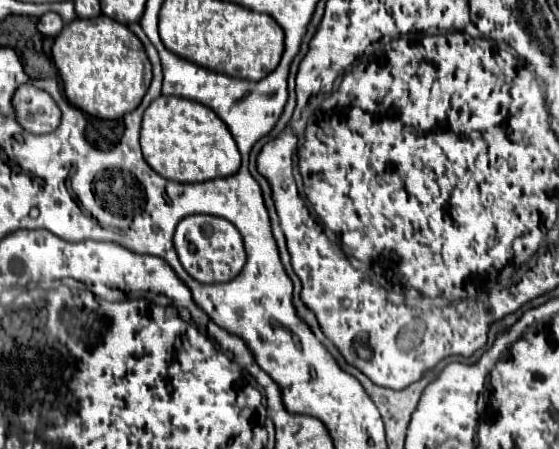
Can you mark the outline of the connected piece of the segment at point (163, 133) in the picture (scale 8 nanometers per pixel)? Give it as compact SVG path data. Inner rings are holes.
M160 95L150 103L150 107L144 111L144 121L142 121L142 133L140 133L140 145L144 159L148 165L162 177L170 181L180 181L180 183L202 183L210 181L216 177L230 177L240 169L240 151L230 135L226 123L206 105L198 101L188 101L182 97L164 97Z

